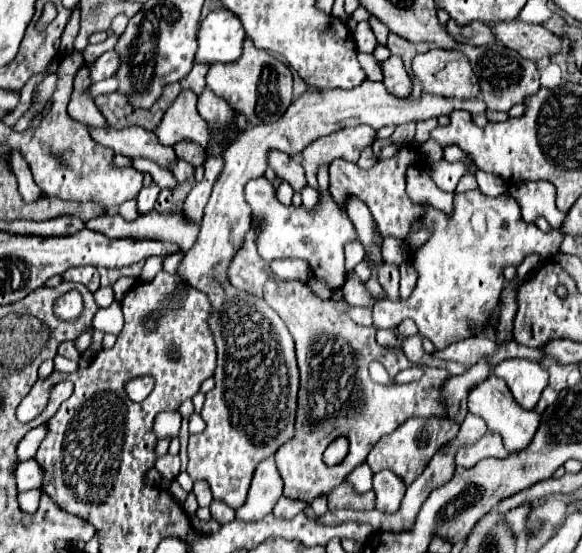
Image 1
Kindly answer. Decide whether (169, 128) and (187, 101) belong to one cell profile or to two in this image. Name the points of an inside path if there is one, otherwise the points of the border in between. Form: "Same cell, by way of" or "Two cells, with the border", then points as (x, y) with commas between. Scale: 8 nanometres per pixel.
Same cell, by way of (184, 119)

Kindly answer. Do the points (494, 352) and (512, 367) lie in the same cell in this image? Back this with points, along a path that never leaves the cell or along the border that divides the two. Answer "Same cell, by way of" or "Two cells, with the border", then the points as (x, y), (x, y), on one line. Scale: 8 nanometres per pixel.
Two cells, with the border (492, 367), (495, 367), (497, 364), (499, 364), (499, 362), (502, 362), (503, 360), (507, 360), (507, 358), (528, 358), (538, 362)

